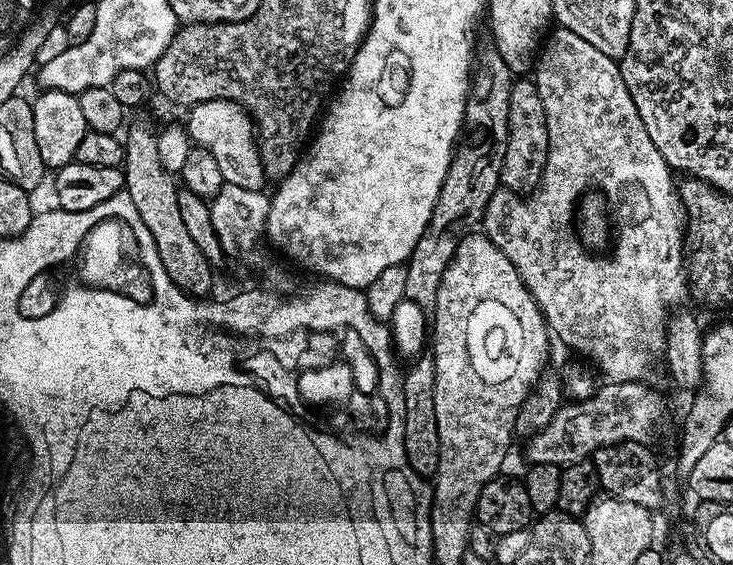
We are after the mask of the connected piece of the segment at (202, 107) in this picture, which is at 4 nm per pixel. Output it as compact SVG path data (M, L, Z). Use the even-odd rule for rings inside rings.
M207 100L191 109L186 132L193 145L205 148L214 156L222 170L225 184L242 186L246 190L260 190L266 184L260 150L256 147L257 133L247 108L233 100Z

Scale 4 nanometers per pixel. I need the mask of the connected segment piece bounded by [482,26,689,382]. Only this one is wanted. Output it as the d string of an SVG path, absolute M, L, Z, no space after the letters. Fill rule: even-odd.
M556 26L547 33L534 64L534 79L538 86L538 98L542 98L542 106L546 110L546 126L548 127L548 164L544 168L542 177L544 188L537 186L532 193L525 196L519 196L517 193L507 190L495 192L484 211L483 235L488 236L490 242L494 242L494 246L498 246L498 250L502 250L502 254L506 254L506 258L510 258L510 262L514 262L518 274L524 279L524 284L540 308L540 313L544 315L544 321L547 322L551 335L555 339L563 342L573 353L581 352L586 359L593 360L600 367L599 375L601 377L604 375L604 378L612 382L639 381L643 377L640 375L651 366L652 359L661 355L666 339L666 325L670 319L668 304L676 304L683 296L689 295L684 255L686 217L682 211L677 183L674 180L672 182L673 169L668 167L662 154L658 154L658 146L654 146L654 142L650 142L650 134L646 134L646 126L642 126L638 106L634 106L634 98L630 98L630 90L626 90L626 82L620 73L619 63L613 57L602 54L602 50L590 46L590 42L586 42L586 38L578 38L578 34L574 34L574 30ZM576 184L583 185L587 190L596 187L597 193L604 192L603 199L606 201L611 219L614 221L613 242L616 236L612 257L609 260L596 261L594 255L585 252L587 249L577 233L573 229L570 231L570 214L572 212L573 215L574 204L568 201L568 196L572 198L577 195Z

